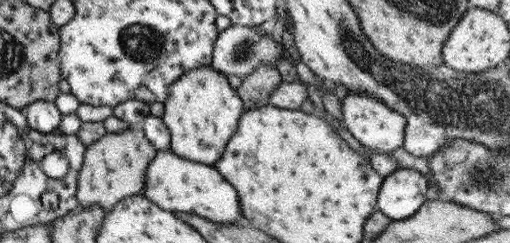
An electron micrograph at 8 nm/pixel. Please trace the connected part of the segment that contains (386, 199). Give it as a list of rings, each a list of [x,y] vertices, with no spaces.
[[[398,168],[383,178],[376,196],[376,206],[392,221],[412,216],[426,201],[426,176],[410,168]]]

